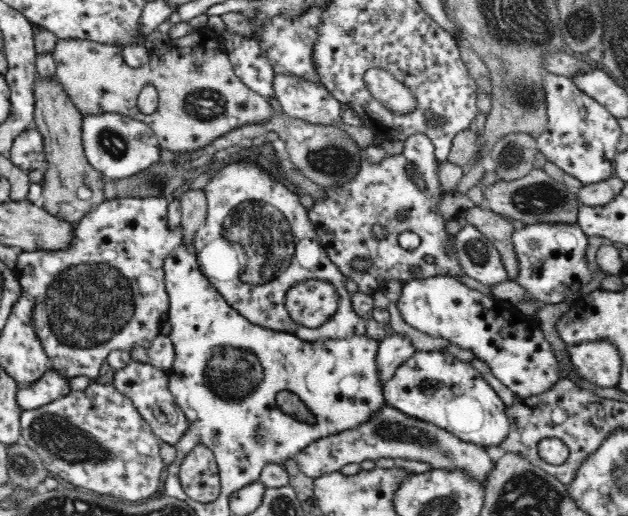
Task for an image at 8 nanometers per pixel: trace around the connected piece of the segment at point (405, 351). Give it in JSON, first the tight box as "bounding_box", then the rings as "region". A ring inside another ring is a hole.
{"bounding_box":[376,334,416,390],"region":[[[398,334],[394,338],[386,336],[378,350],[376,350],[376,378],[384,390],[386,382],[394,378],[394,372],[398,366],[402,366],[408,358],[412,358],[416,350],[410,346],[406,338],[400,338]]]}

